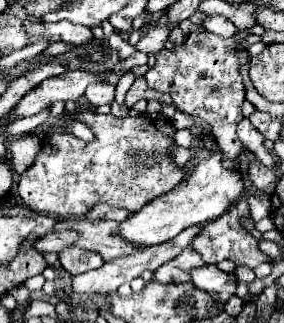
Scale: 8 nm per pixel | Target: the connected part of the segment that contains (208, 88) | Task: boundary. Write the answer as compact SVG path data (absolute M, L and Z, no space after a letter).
M209 31L205 33L191 33L185 45L175 47L173 51L163 49L157 53L155 65L145 73L145 79L151 89L169 93L173 105L191 117L207 121L211 127L211 137L219 143L223 165L227 169L235 169L239 165L239 155L243 151L243 143L239 141L235 129L237 123L243 119L241 103L245 101L245 89L239 75L241 63L247 61L247 51L235 51L235 43L245 39L249 31L239 31L235 37L223 39Z

